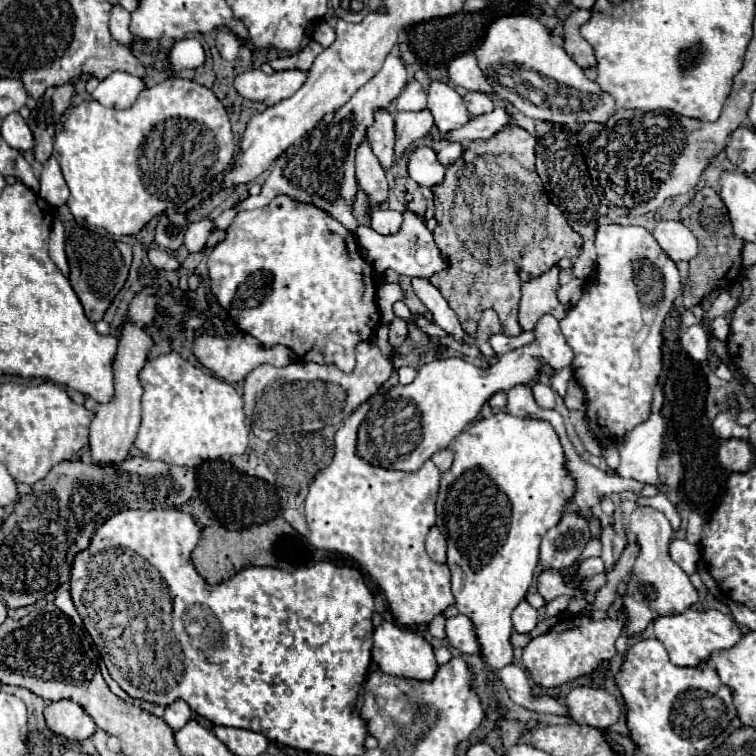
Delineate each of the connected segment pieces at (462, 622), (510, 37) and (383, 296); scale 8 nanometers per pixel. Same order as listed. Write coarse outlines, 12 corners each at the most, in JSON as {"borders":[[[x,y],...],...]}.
{"borders":[[[446,619],[446,643],[462,653],[480,655],[472,621]],[[530,15],[476,49],[500,99],[532,119],[604,123],[614,99]],[[396,283],[378,287],[376,301],[384,323],[394,319],[392,305],[402,299],[402,289]]]}

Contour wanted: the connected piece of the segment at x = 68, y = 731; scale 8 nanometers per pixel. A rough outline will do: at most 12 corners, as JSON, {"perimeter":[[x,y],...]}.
{"perimeter":[[70,699],[48,703],[46,725],[56,735],[84,741],[94,719]]}

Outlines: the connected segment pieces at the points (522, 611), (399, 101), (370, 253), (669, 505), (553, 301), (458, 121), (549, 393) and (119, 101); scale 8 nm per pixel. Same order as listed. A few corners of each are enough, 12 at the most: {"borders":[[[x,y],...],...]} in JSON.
{"borders":[[[522,601],[512,611],[518,633],[530,633],[538,611]],[[406,83],[396,97],[396,111],[426,109],[426,89]],[[402,211],[386,237],[358,227],[378,273],[430,277],[448,267],[424,221]],[[666,495],[640,497],[638,505],[650,505],[666,513],[674,531],[682,523],[680,513]],[[558,265],[530,277],[520,275],[520,325],[536,327],[544,313],[562,319]],[[430,81],[428,109],[446,133],[468,123],[450,83]],[[534,383],[532,393],[540,407],[554,409],[556,393],[550,385]],[[114,71],[98,83],[92,99],[126,109],[144,89],[140,77]]]}

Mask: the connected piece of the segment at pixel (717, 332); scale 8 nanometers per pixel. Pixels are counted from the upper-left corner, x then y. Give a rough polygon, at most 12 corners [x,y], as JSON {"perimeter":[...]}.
{"perimeter":[[716,317],[712,321],[712,333],[718,341],[726,341],[728,319]]}

